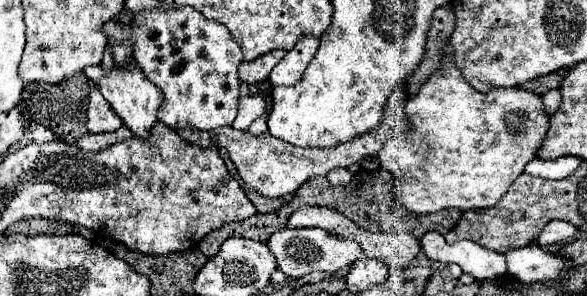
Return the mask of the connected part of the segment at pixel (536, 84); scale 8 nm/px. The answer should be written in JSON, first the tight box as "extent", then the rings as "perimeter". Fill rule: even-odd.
{"extent":[522,68,570,94],"perimeter":[[[562,68],[550,76],[540,76],[540,78],[534,78],[530,82],[526,82],[522,88],[528,88],[528,90],[534,90],[536,94],[546,94],[548,90],[552,88],[560,88],[560,82],[564,80],[564,76],[570,72],[570,68]]]}

